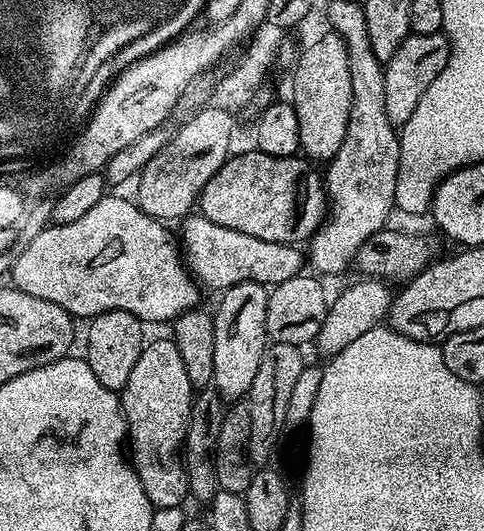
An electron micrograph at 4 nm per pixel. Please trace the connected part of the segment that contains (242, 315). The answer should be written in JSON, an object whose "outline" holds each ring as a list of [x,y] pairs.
{"outline":[[[239,283],[219,296],[220,308],[214,311],[214,377],[211,386],[225,401],[240,401],[247,396],[264,349],[270,340],[264,322],[269,288],[262,283]]]}

